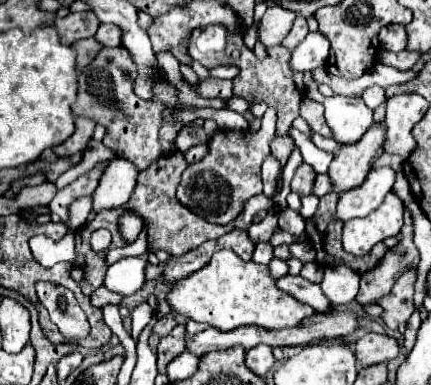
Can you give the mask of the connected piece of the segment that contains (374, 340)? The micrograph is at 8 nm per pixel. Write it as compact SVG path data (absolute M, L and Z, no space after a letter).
M365 334L355 342L355 358L359 360L361 368L389 362L397 356L399 344L391 336L381 336L381 334Z

